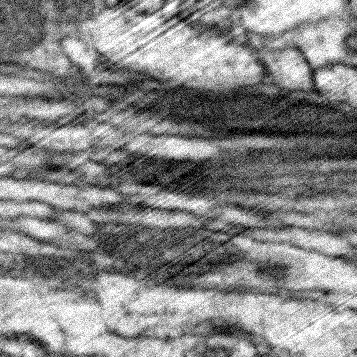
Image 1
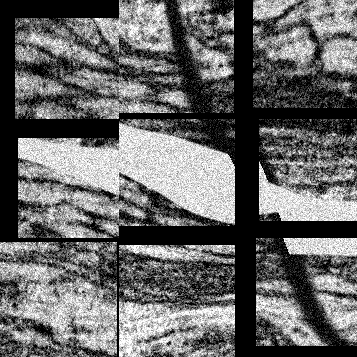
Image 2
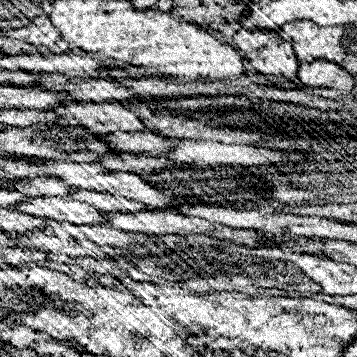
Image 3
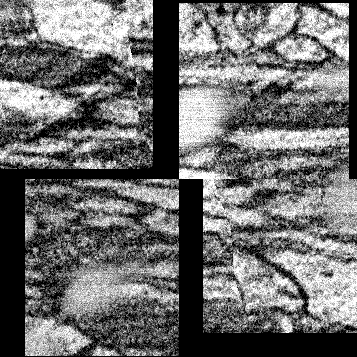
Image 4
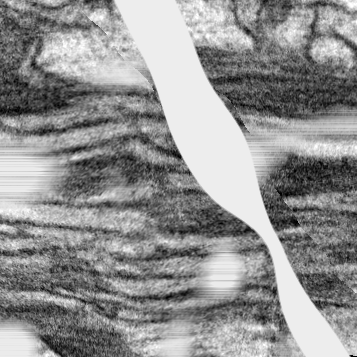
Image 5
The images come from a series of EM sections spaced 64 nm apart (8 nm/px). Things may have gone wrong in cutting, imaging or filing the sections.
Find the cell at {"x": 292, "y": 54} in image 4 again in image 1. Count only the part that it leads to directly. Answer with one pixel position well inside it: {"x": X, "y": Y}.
{"x": 338, "y": 84}

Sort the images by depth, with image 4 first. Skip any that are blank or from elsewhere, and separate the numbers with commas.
4, 5, 3, 2, 1

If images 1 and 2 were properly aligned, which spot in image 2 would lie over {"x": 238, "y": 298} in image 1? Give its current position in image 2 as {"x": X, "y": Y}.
{"x": 277, "y": 303}

